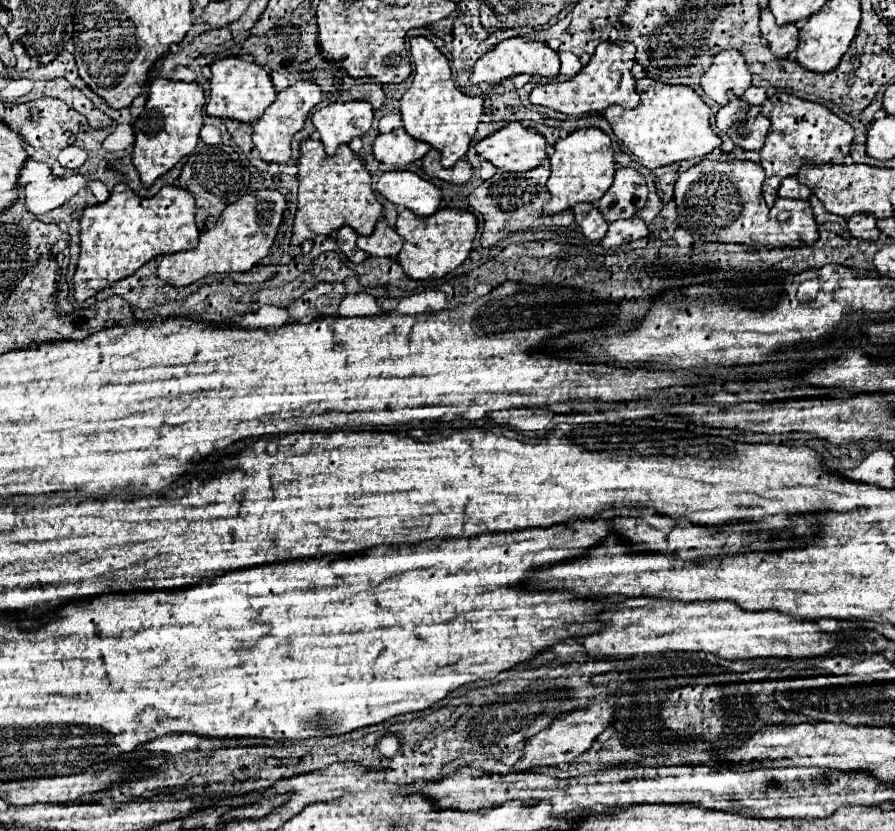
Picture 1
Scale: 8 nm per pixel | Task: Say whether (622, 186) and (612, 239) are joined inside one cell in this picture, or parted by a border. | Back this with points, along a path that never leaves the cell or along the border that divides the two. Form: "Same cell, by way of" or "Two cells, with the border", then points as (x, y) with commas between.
Two cells, with the border (608, 223), (618, 221), (619, 219), (626, 219), (629, 217), (637, 216)

